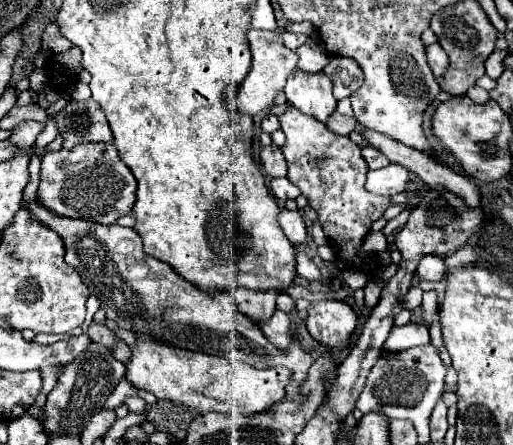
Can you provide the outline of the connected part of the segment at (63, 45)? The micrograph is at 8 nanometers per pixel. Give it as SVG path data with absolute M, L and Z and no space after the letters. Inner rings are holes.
M52 23L44 29L44 33L42 33L42 49L44 51L50 51L52 55L62 55L70 47L72 47L72 43L60 35L60 29L56 23Z

